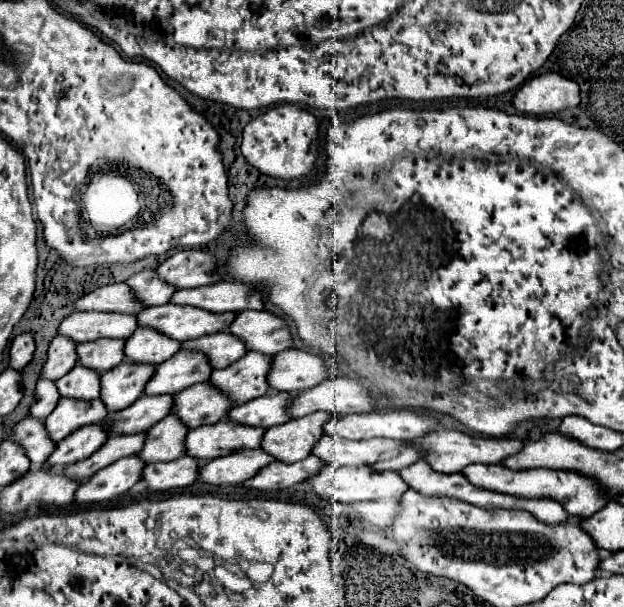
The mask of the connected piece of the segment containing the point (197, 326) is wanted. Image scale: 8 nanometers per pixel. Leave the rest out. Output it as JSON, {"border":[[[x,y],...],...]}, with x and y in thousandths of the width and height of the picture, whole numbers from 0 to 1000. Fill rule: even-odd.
{"border":[[[258,501],[232,507],[220,517],[220,537],[245,540],[277,560],[309,560],[309,554],[329,554],[361,544],[361,534],[377,517],[335,517],[322,507],[290,507],[284,501]]]}

